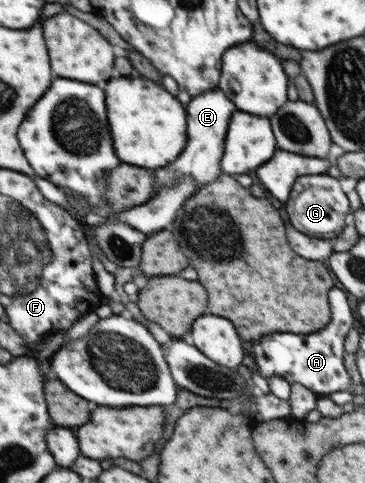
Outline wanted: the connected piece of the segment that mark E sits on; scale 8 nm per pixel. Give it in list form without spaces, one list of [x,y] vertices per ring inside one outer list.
[[[219,87],[191,97],[189,104],[186,105],[187,146],[173,163],[167,165],[165,178],[156,177],[152,195],[157,194],[161,186],[175,186],[178,177],[191,177],[197,182],[197,189],[199,189],[207,186],[221,175],[219,162],[225,152],[225,139],[228,135],[231,117],[235,111],[233,100],[229,100],[229,96],[225,96],[225,92]]]

